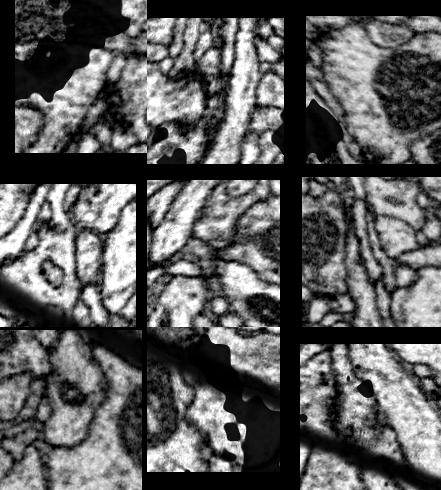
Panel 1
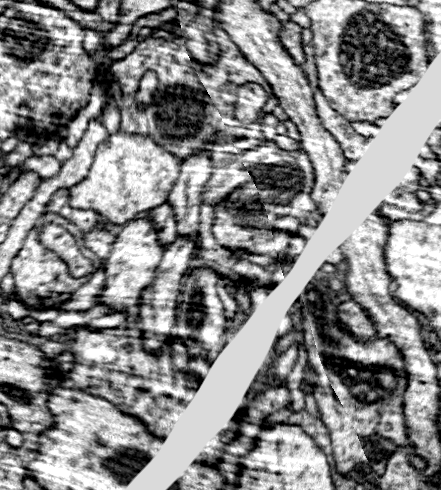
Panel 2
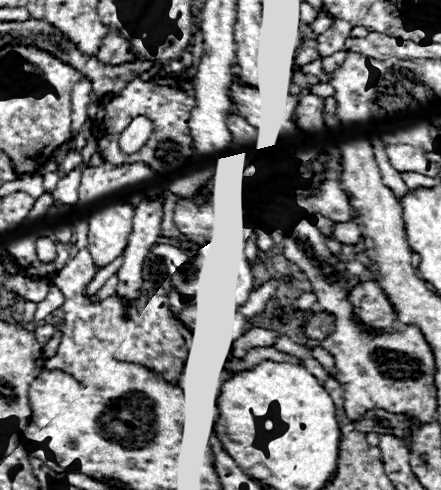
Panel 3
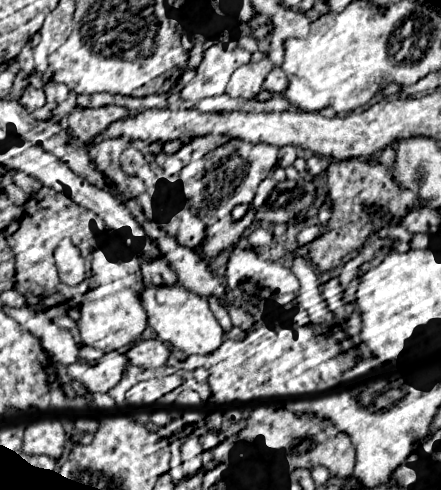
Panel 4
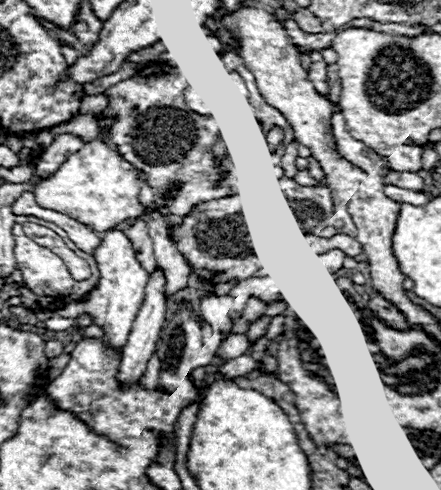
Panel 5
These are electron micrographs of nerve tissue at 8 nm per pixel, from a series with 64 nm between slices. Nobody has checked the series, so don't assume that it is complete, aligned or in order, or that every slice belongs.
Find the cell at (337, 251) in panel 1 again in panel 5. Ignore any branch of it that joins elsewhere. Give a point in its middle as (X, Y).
(239, 236)

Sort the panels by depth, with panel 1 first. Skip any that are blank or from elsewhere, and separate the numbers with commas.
1, 4, 3, 2, 5

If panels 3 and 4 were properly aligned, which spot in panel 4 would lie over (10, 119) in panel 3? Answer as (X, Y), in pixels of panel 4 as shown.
(1, 391)

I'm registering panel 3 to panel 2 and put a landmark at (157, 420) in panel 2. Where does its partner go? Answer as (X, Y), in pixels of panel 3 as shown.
(149, 368)

